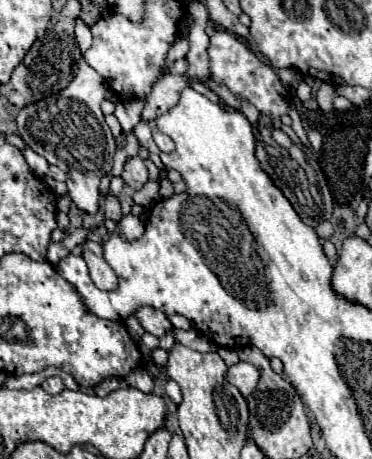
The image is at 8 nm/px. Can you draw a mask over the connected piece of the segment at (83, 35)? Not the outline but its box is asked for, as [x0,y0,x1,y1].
[76,18,92,56]

